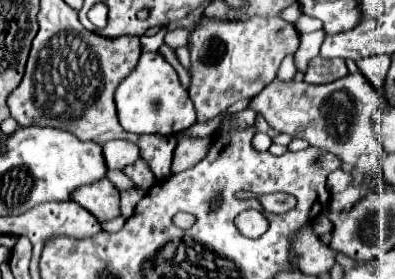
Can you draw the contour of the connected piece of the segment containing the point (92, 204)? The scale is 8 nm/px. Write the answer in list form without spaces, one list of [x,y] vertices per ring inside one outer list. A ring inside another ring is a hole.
[[[107,178],[99,180],[97,184],[81,186],[73,194],[73,200],[83,208],[87,208],[99,222],[107,222],[121,216],[121,210],[119,210],[121,194]]]

